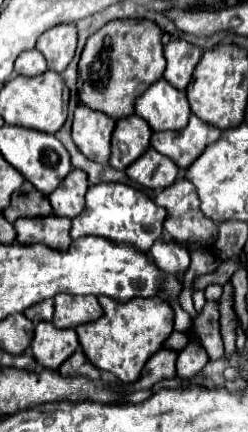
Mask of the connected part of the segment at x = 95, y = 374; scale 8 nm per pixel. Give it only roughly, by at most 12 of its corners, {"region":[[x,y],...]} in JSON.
{"region":[[81,348],[61,364],[65,376],[99,378]]}

